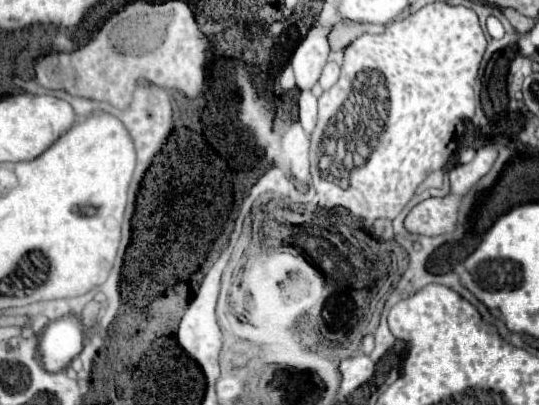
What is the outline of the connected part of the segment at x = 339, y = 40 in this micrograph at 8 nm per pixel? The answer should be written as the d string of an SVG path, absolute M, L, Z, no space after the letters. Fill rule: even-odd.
M339 21L333 31L329 33L329 45L331 45L331 51L341 51L345 45L349 45L355 37L359 37L361 33L365 31L371 31L371 33L377 33L379 27L373 25L373 29L369 25L363 25L363 23L353 23L353 21Z

